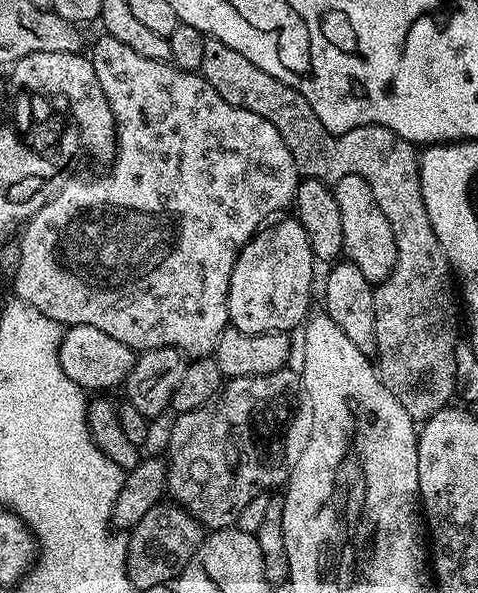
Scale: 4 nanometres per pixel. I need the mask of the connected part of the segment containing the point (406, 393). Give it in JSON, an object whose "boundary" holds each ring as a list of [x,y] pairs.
{"boundary":[[[205,37],[206,48],[202,55],[199,73],[230,104],[238,108],[246,108],[250,112],[258,112],[262,120],[270,120],[274,128],[286,140],[290,152],[294,156],[296,169],[305,178],[322,180],[335,184],[342,176],[358,176],[370,184],[370,192],[374,192],[374,200],[378,208],[382,208],[382,216],[390,220],[390,228],[394,232],[396,245],[396,263],[381,282],[375,283],[374,296],[374,340],[376,353],[374,365],[380,375],[382,384],[394,392],[394,400],[406,408],[413,422],[423,424],[430,416],[445,409],[448,402],[456,394],[456,373],[454,372],[454,348],[461,341],[460,326],[456,323],[456,306],[458,310],[458,290],[454,285],[454,275],[448,265],[448,257],[434,236],[434,224],[430,224],[430,216],[426,216],[426,204],[422,200],[422,184],[420,183],[420,154],[417,147],[407,142],[402,136],[390,132],[390,128],[381,126],[359,126],[345,134],[332,134],[314,116],[314,108],[299,90],[282,84],[282,80],[274,80],[270,72],[262,72],[258,64],[250,64],[242,52],[234,52],[230,44],[222,44],[222,40]]]}

